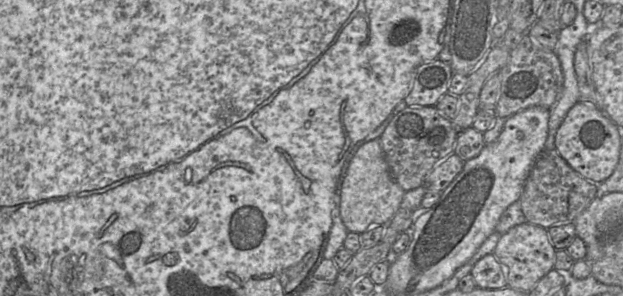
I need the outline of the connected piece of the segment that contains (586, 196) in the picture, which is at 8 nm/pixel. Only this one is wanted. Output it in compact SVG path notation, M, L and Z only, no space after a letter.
M544 149L535 160L519 198L527 222L548 229L570 224L599 196L598 184L583 178L554 149Z

